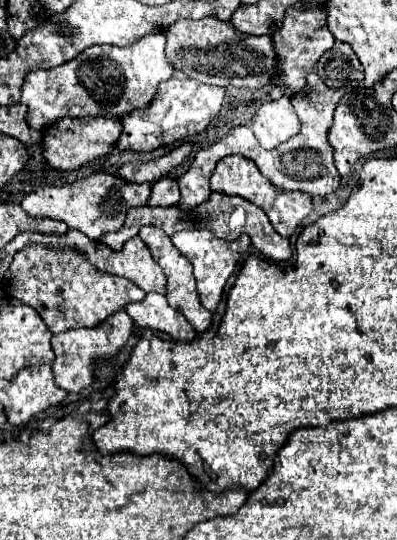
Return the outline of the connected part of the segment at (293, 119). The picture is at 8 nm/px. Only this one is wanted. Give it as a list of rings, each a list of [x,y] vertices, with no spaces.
[[[281,97],[277,101],[269,101],[261,105],[257,111],[251,129],[265,149],[275,149],[277,145],[285,143],[299,131],[299,119],[293,111],[289,97]]]

